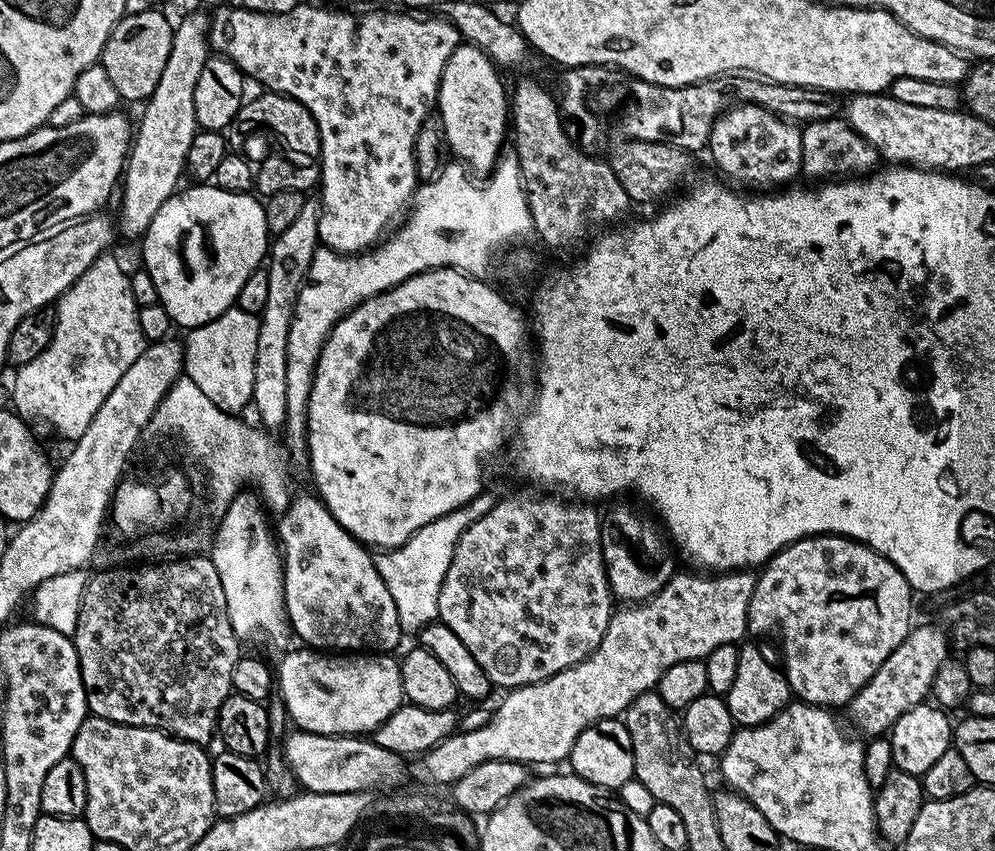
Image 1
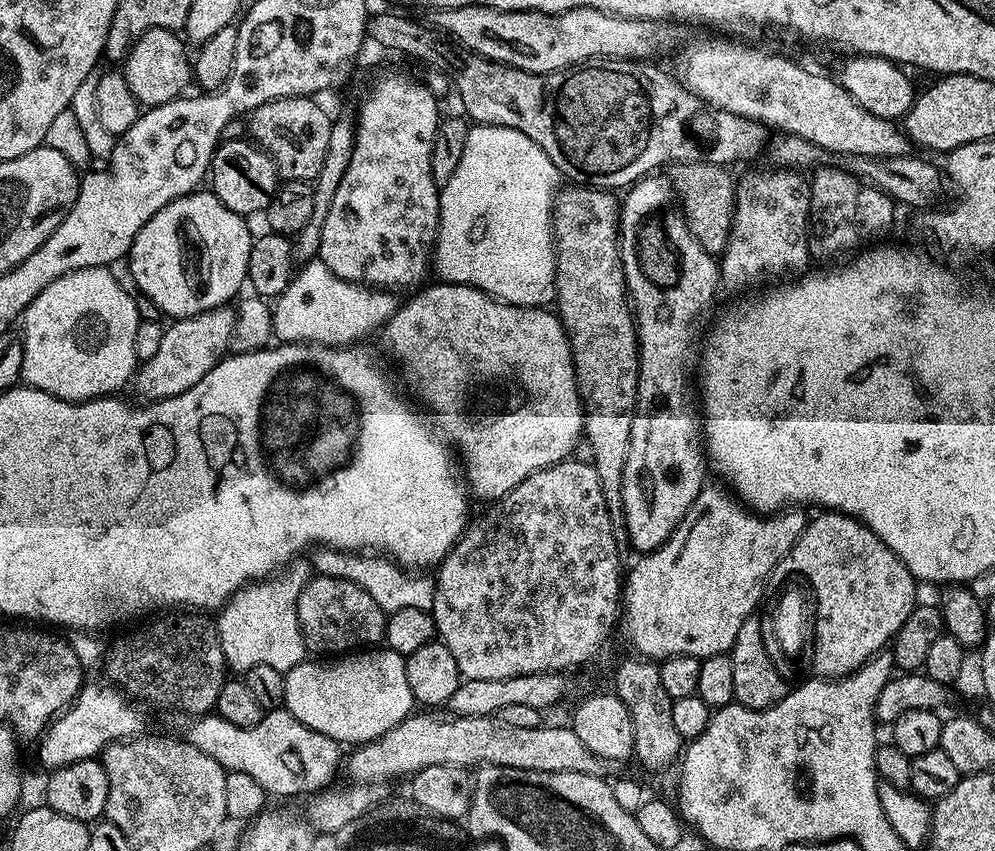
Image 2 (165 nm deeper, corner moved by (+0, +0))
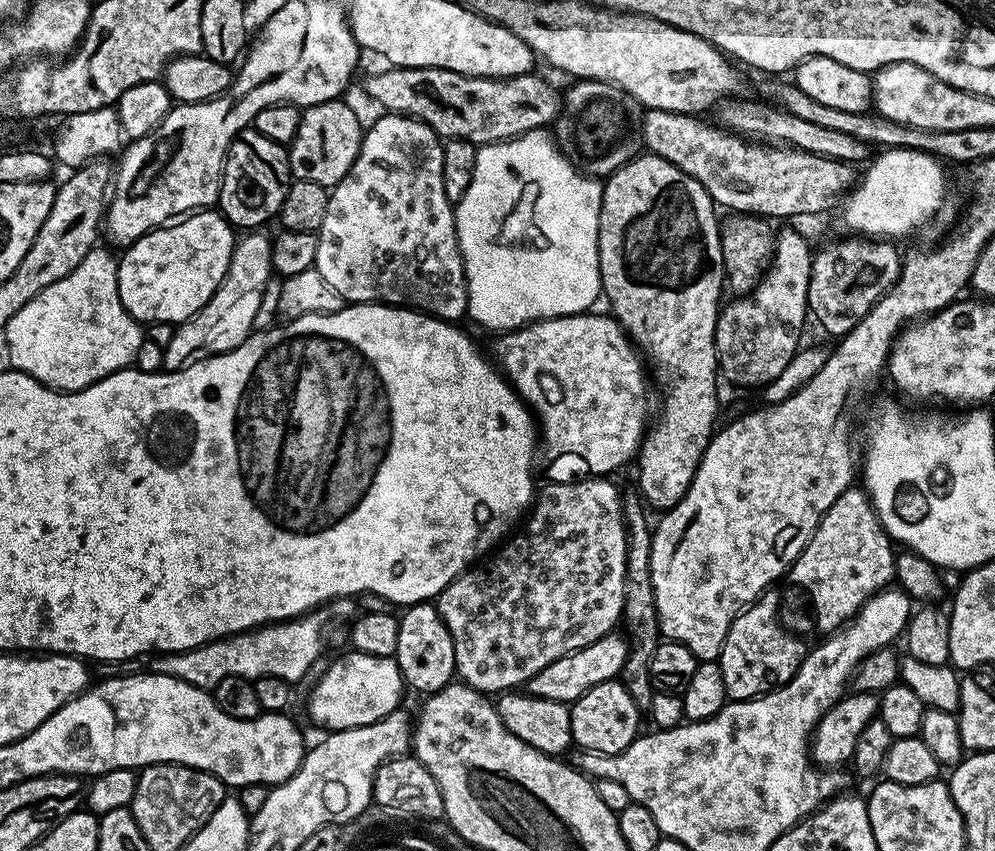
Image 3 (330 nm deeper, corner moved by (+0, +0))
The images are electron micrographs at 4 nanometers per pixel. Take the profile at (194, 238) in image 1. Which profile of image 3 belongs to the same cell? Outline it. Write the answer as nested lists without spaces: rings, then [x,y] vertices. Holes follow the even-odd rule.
[[[196,210],[167,226],[154,228],[152,231],[139,236],[132,244],[123,249],[124,257],[119,257],[118,298],[122,306],[135,320],[145,325],[154,322],[170,322],[177,326],[190,319],[194,313],[220,289],[220,283],[228,276],[228,267],[232,252],[236,249],[237,233],[228,223],[225,216],[216,210]]]

